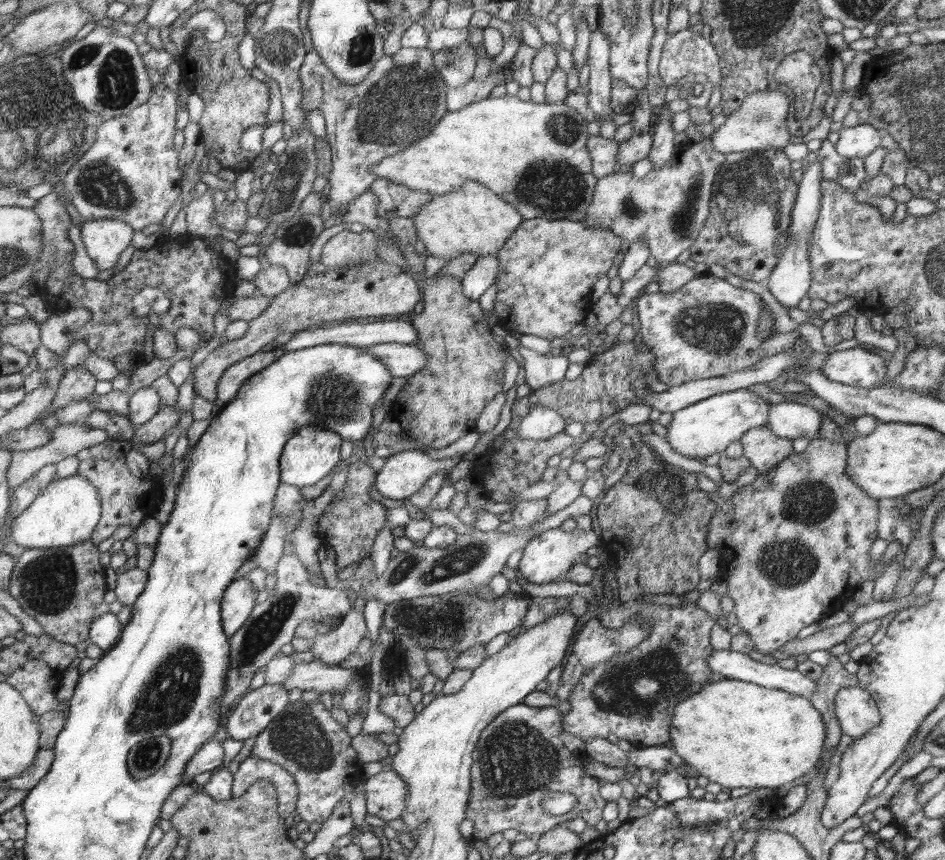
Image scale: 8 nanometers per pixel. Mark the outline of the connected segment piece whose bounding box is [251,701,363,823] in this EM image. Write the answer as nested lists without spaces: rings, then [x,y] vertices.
[[[320,702],[289,704],[256,738],[251,755],[271,761],[288,769],[299,787],[295,815],[308,823],[324,823],[342,799],[350,797],[363,778],[358,754],[351,746],[346,727],[336,720],[335,712],[328,712]]]

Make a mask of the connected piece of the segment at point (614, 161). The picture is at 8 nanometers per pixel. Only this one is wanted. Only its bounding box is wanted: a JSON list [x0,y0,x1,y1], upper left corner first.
[587,135,619,177]

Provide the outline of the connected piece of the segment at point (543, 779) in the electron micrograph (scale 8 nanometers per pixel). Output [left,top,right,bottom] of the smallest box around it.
[467,704,606,839]

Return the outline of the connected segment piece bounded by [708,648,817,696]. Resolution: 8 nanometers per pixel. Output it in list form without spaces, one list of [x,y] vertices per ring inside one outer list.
[[[732,648],[712,651],[712,655],[708,655],[708,667],[712,673],[722,674],[729,680],[742,680],[796,696],[810,696],[817,686],[817,682],[796,669],[786,670],[777,664],[765,664]]]

